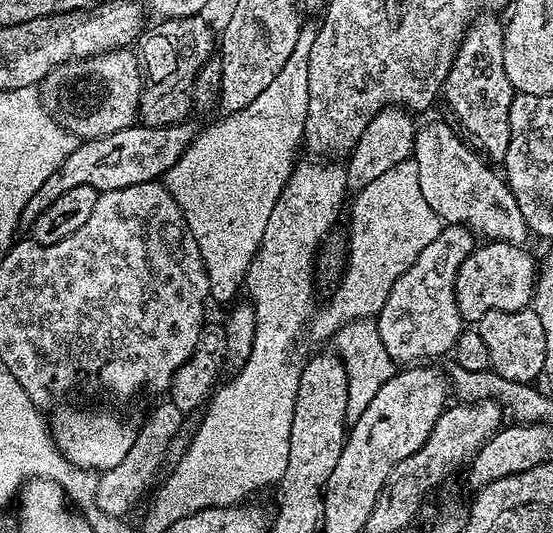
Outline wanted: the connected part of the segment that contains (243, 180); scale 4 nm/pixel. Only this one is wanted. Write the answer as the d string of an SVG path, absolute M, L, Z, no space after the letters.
M314 29L300 30L293 53L289 55L289 60L285 60L285 68L277 72L277 80L273 80L273 84L269 84L269 88L265 88L265 92L261 92L253 104L241 108L235 114L223 116L216 126L208 130L200 129L195 139L185 148L184 154L166 172L167 191L173 200L177 200L185 229L193 236L201 252L214 301L227 302L238 290L240 293L247 270L259 250L261 236L265 236L265 224L269 224L273 204L277 204L277 196L281 196L297 165L295 153L301 150L309 112L309 48L314 39Z

